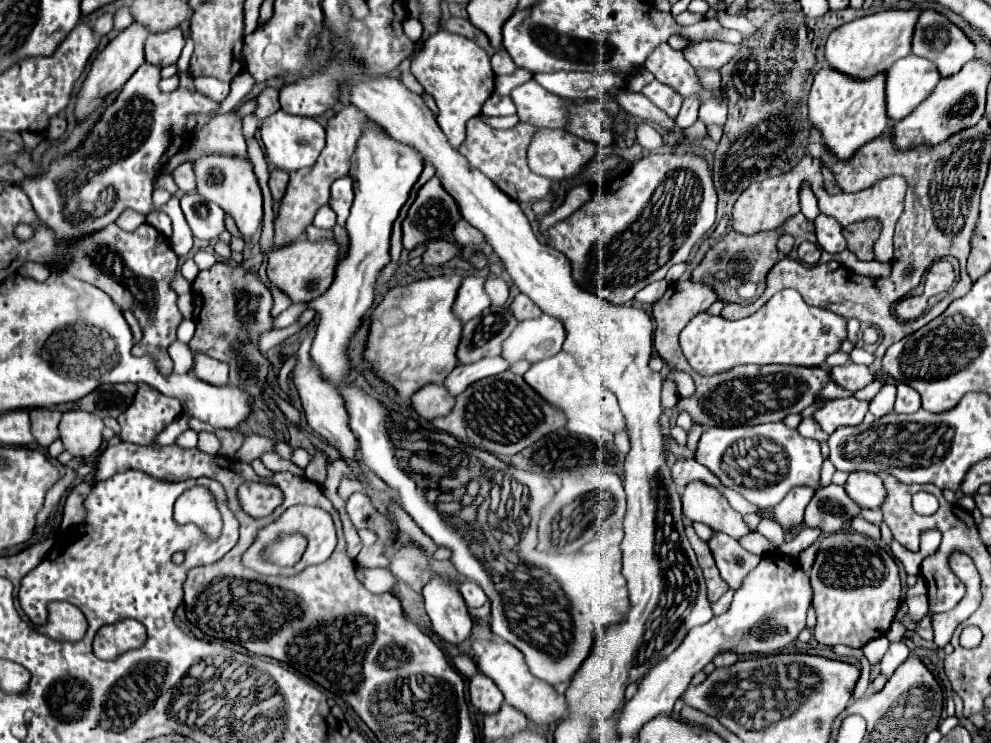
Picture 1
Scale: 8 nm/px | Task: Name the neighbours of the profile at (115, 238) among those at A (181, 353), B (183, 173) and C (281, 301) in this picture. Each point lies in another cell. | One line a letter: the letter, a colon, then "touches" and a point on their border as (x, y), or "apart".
A: touches (169, 355)
B: apart
C: apart

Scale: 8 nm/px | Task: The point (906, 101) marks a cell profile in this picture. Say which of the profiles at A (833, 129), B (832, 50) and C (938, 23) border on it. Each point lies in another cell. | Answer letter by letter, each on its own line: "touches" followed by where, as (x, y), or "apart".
A: touches (885, 98)
B: touches (896, 61)
C: touches (929, 61)

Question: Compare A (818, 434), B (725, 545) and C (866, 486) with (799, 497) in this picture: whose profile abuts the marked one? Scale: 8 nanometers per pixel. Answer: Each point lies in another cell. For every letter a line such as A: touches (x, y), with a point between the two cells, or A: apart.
A: apart
B: apart
C: apart

